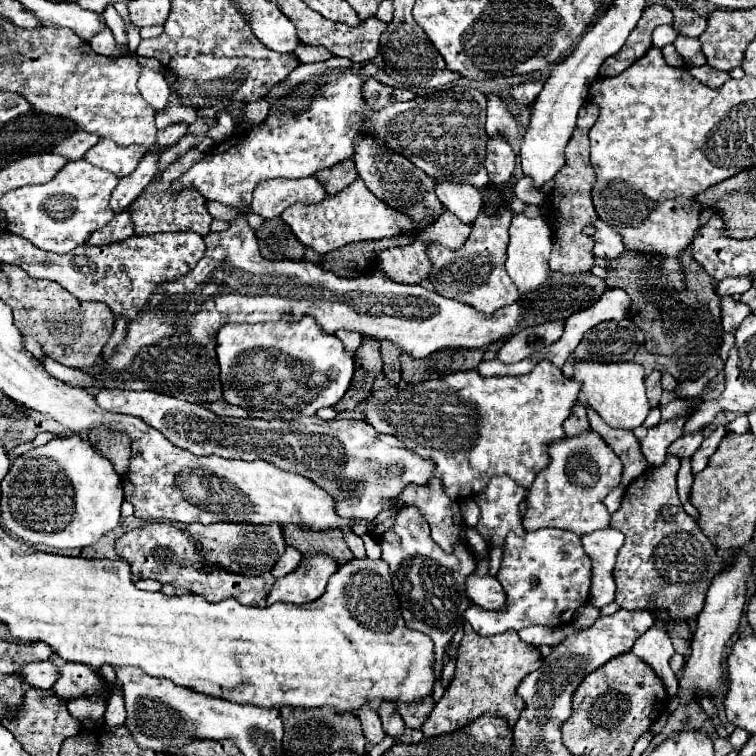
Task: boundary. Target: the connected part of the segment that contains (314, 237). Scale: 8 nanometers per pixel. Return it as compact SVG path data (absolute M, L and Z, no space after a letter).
M361 179L351 183L343 193L337 193L335 197L327 197L319 205L293 205L291 209L285 209L281 219L293 229L295 237L305 245L319 253L335 251L347 243L353 241L367 241L367 239L383 239L393 237L399 233L415 233L425 225L415 225L409 221L409 217L389 209L383 201L379 201L371 191L365 187Z

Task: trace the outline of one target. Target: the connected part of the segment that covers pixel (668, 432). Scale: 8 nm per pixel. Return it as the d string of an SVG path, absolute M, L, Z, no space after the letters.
M675 417L675 421L659 421L655 427L647 431L647 435L641 441L641 453L649 467L663 465L667 457L667 447L683 435L683 423L687 417Z

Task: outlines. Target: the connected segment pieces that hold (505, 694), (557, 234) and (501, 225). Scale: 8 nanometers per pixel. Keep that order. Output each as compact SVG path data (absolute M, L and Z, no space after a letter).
M469 623L463 625L465 635L459 645L459 657L457 657L457 669L455 675L445 689L441 701L435 705L427 721L423 723L421 731L425 737L437 737L445 733L453 733L475 719L479 719L483 713L499 713L503 719L507 719L509 727L517 723L519 713L523 711L523 701L515 695L515 689L519 681L541 667L543 659L539 657L539 649L521 641L517 631L505 631L491 637L481 637L473 631Z
M583 103L579 109L579 121L577 127L567 143L565 149L565 165L555 175L555 187L547 195L547 213L543 217L549 221L553 231L553 253L549 259L551 271L561 273L591 273L595 267L595 255L593 255L593 237L583 233L583 227L593 225L599 217L595 213L593 201L591 201L591 189L597 181L595 171L589 163L589 129L595 125L599 117L599 105L595 103Z
M501 211L497 217L479 215L479 221L475 221L465 245L457 251L449 251L441 245L429 247L429 259L433 261L433 271L429 275L429 281L435 285L439 295L467 303L487 315L519 299L519 293L505 271L507 241L509 241L507 229L511 217L513 217L511 211Z

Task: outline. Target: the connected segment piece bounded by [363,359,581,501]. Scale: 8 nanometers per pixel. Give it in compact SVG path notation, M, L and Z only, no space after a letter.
M543 359L535 365L529 375L521 377L491 377L483 379L479 373L453 373L453 377L423 381L417 385L387 385L385 389L369 395L363 403L365 419L379 431L395 435L403 441L403 445L423 459L435 463L435 477L441 479L445 493L461 501L463 497L477 495L487 487L493 477L509 475L521 487L529 489L539 471L549 465L549 445L553 441L565 439L563 423L571 415L571 409L581 393L577 381L565 377L559 367L551 365L551 361Z

